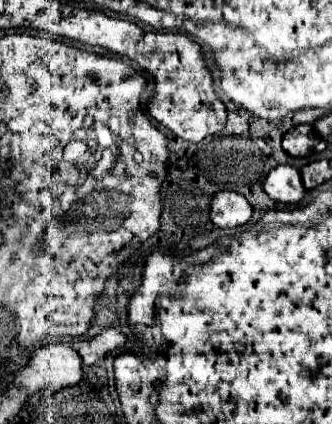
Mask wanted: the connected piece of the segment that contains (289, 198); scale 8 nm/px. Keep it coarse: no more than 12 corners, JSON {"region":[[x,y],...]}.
{"region":[[291,165],[275,167],[265,193],[285,205],[303,199],[301,175]]}

